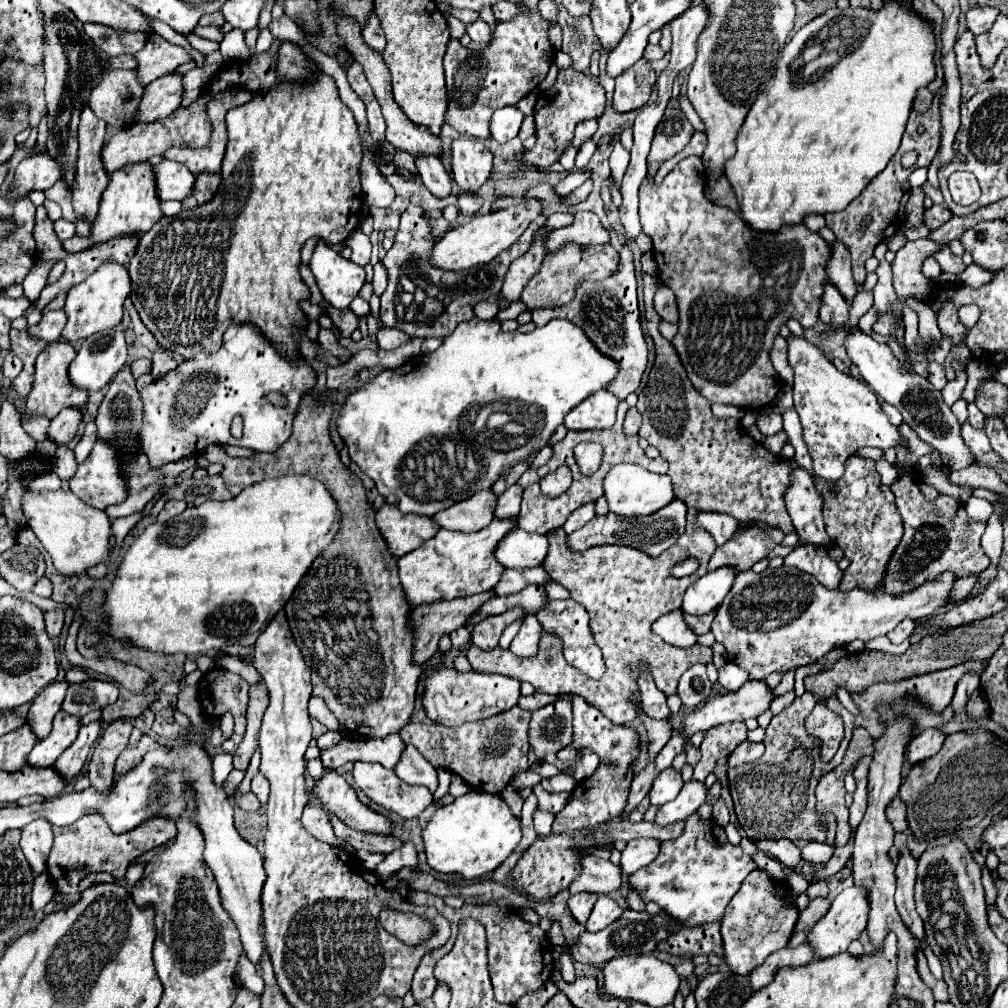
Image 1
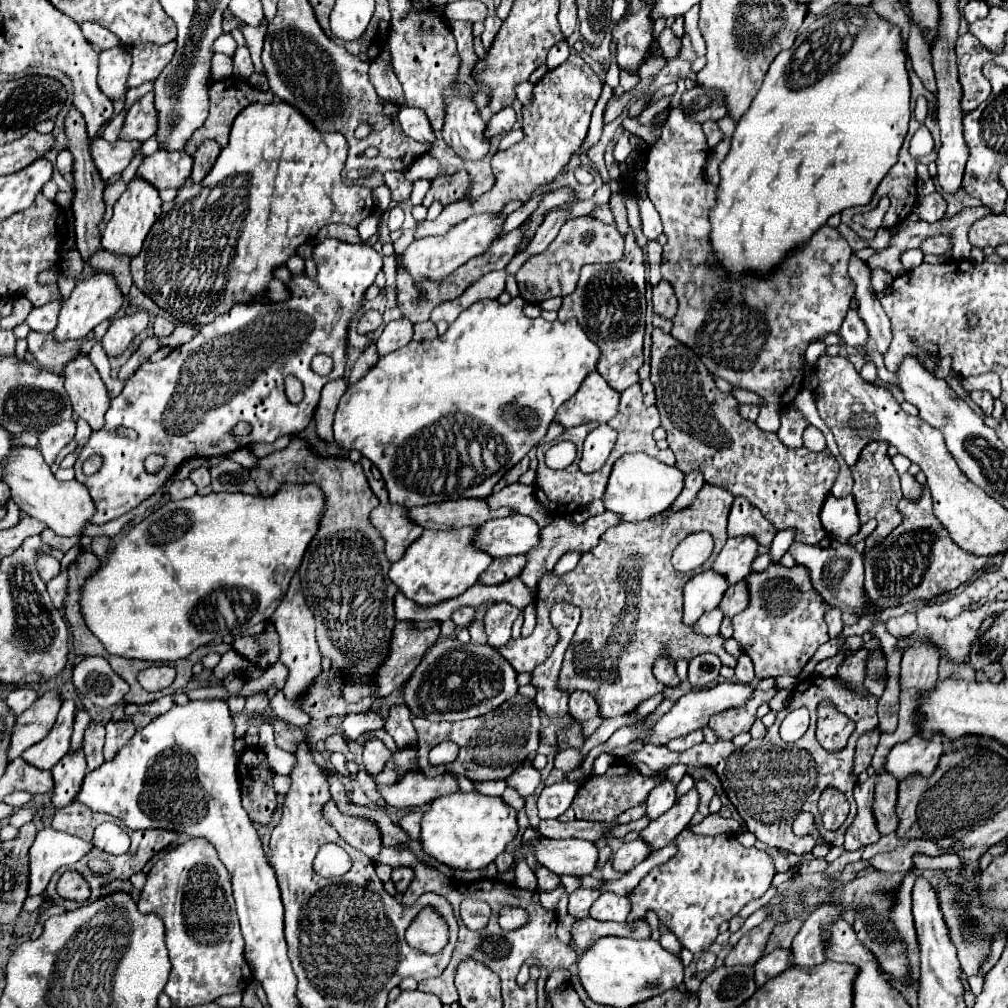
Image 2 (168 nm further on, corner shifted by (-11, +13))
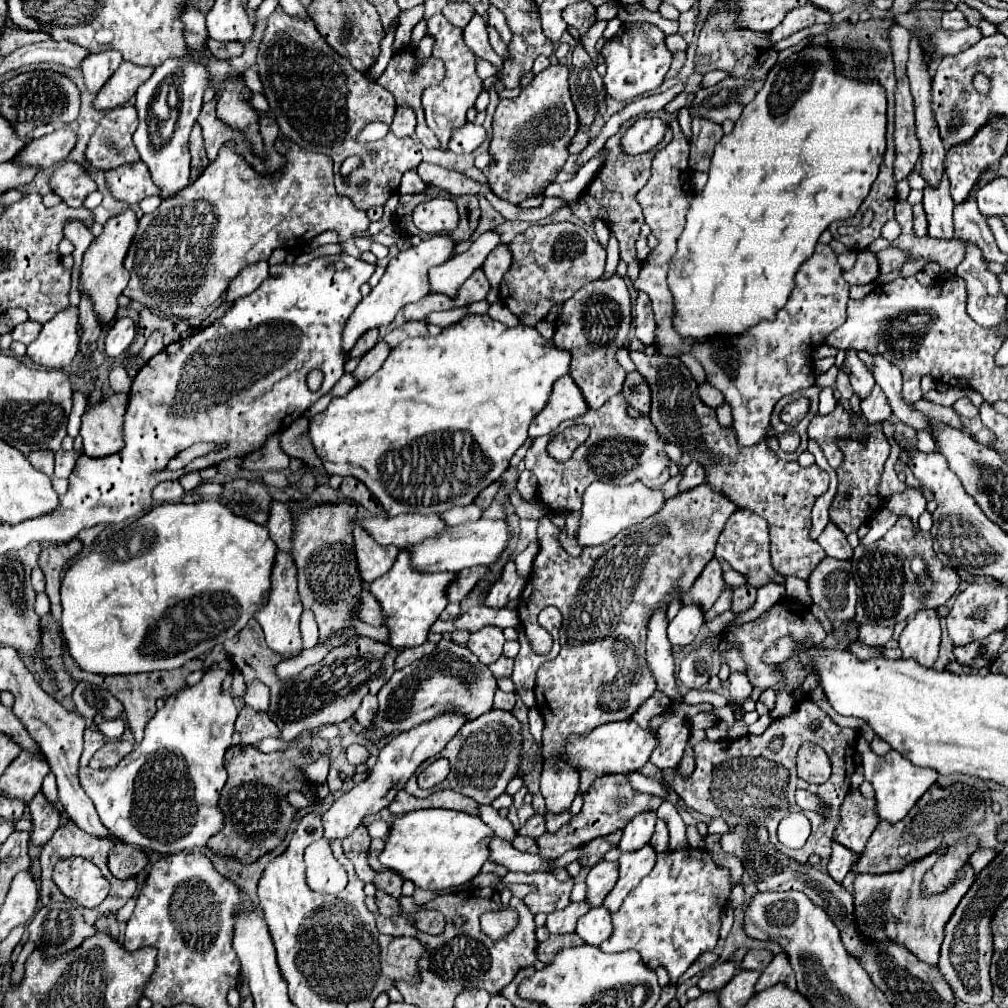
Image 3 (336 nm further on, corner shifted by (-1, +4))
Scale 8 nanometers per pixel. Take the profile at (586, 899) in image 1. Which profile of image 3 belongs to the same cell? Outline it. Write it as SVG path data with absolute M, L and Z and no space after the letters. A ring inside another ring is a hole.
M570 902L564 910L548 914L546 928L550 930L550 934L568 934L568 932L574 932L576 920L582 914L586 914L588 910L590 910L588 902Z

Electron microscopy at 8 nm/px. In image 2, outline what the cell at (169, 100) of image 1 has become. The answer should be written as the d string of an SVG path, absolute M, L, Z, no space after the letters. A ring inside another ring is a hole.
M146 93L126 111L120 139L144 143L146 139L150 139L156 133L156 111L154 111L152 99L154 99L154 95Z

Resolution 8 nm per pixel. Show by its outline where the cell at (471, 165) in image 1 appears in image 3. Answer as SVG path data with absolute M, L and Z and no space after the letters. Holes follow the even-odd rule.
M436 14L436 16L428 18L428 34L432 34L436 38L432 54L444 60L446 76L438 86L426 88L426 92L422 94L422 106L424 106L426 122L428 122L430 130L440 140L440 150L446 152L452 132L462 128L468 122L466 120L466 110L470 106L474 106L474 102L476 102L476 98L482 90L482 80L478 78L476 68L474 68L474 52L464 44L460 28L452 26L442 14Z

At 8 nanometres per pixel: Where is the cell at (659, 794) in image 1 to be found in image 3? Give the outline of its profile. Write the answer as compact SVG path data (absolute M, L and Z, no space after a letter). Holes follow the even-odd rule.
M652 810L634 816L626 824L618 848L622 852L632 852L634 848L642 848L642 844L646 844L652 838L654 824L656 824L656 812L652 812Z

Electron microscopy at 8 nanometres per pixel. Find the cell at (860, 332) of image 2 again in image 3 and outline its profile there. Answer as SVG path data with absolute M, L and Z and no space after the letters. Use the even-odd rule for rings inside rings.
M846 350L846 360L840 368L844 374L848 374L850 378L850 384L854 388L854 392L860 396L860 398L866 398L868 392L872 390L872 386L876 384L874 382L874 376L872 372L868 370L868 366L858 358L858 352L856 350Z

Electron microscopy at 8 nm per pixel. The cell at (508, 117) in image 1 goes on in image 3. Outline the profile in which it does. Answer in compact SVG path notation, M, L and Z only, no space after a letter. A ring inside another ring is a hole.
M468 122L466 126L458 128L458 132L454 132L454 136L450 138L450 150L454 154L472 154L484 140L486 140L488 132L484 126Z

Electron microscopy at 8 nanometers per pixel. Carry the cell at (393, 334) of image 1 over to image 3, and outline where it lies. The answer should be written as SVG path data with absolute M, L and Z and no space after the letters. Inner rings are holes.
M378 342L372 350L368 350L368 352L362 356L358 368L354 370L354 376L356 376L360 382L366 380L366 378L370 378L370 376L384 364L384 360L386 360L386 356L390 354L390 350L392 350L392 348L390 348L386 342Z

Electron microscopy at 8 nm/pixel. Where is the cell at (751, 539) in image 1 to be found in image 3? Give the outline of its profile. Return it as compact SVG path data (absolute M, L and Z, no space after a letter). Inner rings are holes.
M712 558L698 576L698 580L694 582L694 588L690 588L690 592L686 592L686 596L682 598L682 604L700 604L706 612L720 598L724 590L726 590L726 582L720 560Z

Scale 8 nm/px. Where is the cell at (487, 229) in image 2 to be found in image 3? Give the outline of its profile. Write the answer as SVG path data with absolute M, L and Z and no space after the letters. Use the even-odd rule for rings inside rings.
M434 234L428 240L422 240L418 246L412 246L408 250L398 252L396 258L390 260L384 276L380 278L380 282L372 288L372 292L368 296L362 298L362 302L358 304L358 308L354 310L354 314L350 316L348 324L346 324L346 334L342 338L344 342L344 352L350 352L350 348L356 344L356 340L370 328L378 328L384 324L390 324L396 316L396 312L410 304L410 302L418 302L420 298L424 298L430 292L430 278L428 278L428 270L432 266L440 266L444 262L448 262L456 252L456 242L448 236L448 234Z

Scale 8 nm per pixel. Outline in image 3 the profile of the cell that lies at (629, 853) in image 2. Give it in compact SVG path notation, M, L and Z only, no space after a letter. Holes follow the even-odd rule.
M600 860L598 864L594 864L586 878L588 902L592 906L600 906L616 882L618 882L618 862Z

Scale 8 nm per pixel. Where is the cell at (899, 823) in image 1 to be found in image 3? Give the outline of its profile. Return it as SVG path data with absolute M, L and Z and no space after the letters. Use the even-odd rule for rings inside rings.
M850 790L850 796L846 796L840 808L840 824L834 832L834 840L854 852L862 852L878 820L876 800L862 798L860 790Z

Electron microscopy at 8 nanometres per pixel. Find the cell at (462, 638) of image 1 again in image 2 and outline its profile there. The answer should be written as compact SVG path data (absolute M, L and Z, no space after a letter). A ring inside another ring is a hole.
M462 607L460 611L454 611L452 613L452 621L458 627L468 627L474 621L474 609L472 607Z

